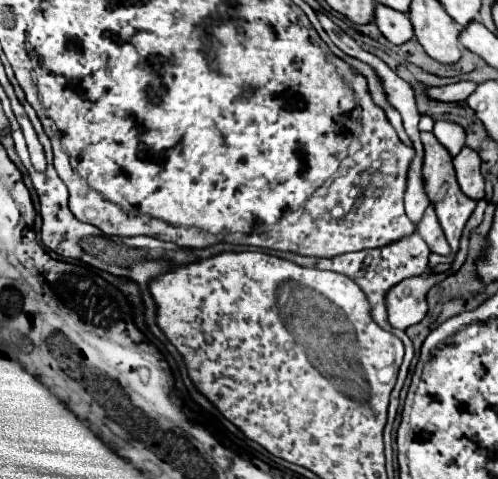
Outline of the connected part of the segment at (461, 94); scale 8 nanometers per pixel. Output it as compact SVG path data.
M459 81L459 83L453 83L453 85L445 85L445 87L427 87L425 93L431 101L461 103L475 91L475 87L477 85L471 83L471 81Z

